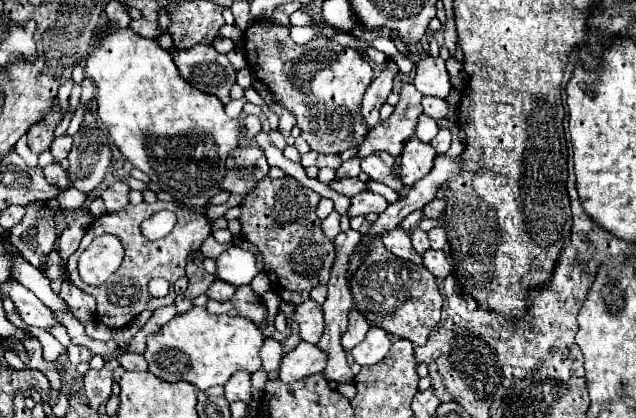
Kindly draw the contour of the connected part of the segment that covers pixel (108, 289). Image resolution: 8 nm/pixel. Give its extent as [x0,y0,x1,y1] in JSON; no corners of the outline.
[67,200,211,330]

